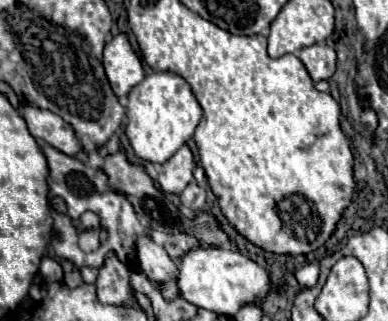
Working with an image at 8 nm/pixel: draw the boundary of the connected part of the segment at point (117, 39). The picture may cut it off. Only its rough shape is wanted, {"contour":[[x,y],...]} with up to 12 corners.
{"contour":[[127,34],[105,44],[103,66],[119,98],[145,78]]}

